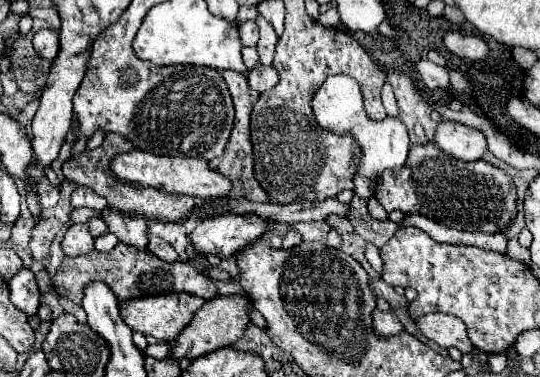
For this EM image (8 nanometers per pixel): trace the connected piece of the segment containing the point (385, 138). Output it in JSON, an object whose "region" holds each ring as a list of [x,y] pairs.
{"region":[[[345,74],[329,76],[323,82],[323,86],[315,92],[311,108],[313,108],[313,116],[315,116],[317,124],[323,130],[329,130],[335,134],[349,134],[359,144],[359,156],[353,160],[357,166],[357,172],[353,174],[355,196],[369,202],[375,196],[375,188],[379,184],[381,174],[401,168],[407,160],[409,136],[407,136],[405,124],[391,116],[387,116],[383,120],[371,120],[363,108],[363,98],[361,98],[357,82]]]}

